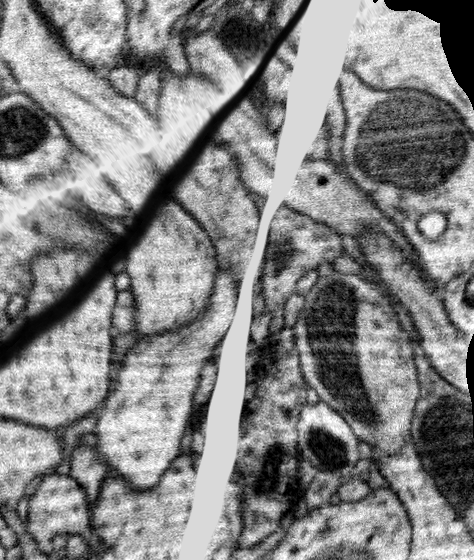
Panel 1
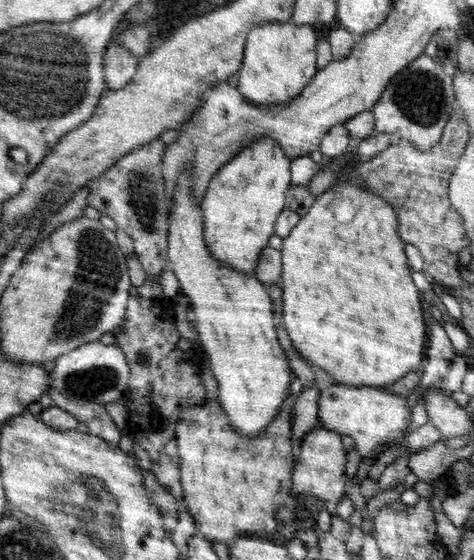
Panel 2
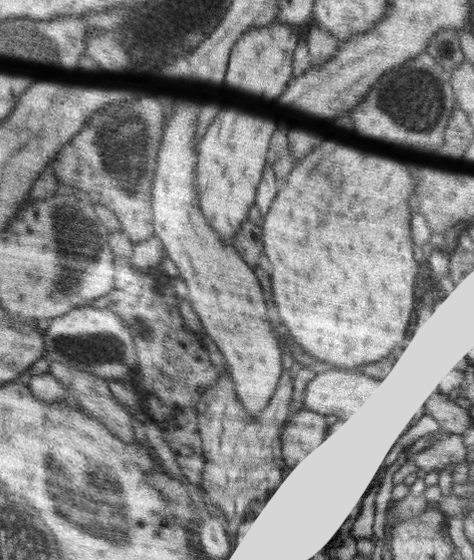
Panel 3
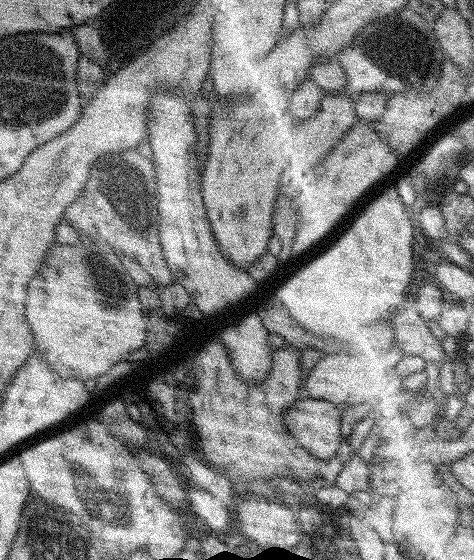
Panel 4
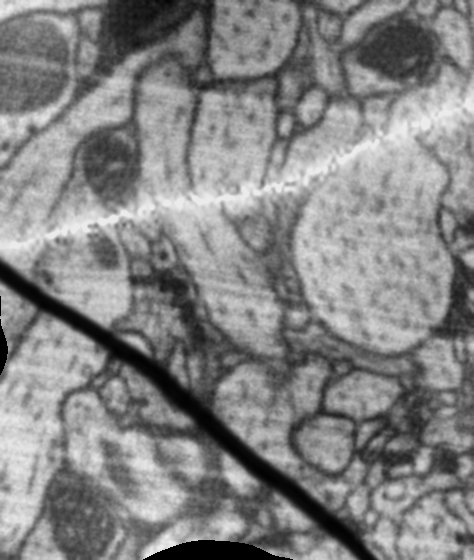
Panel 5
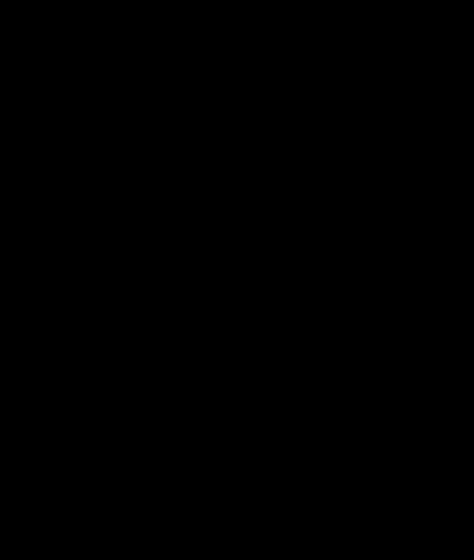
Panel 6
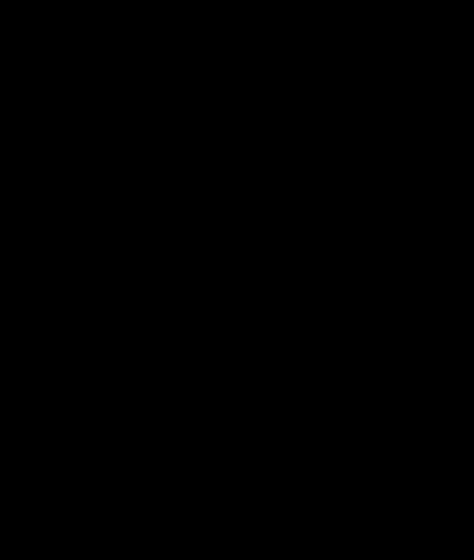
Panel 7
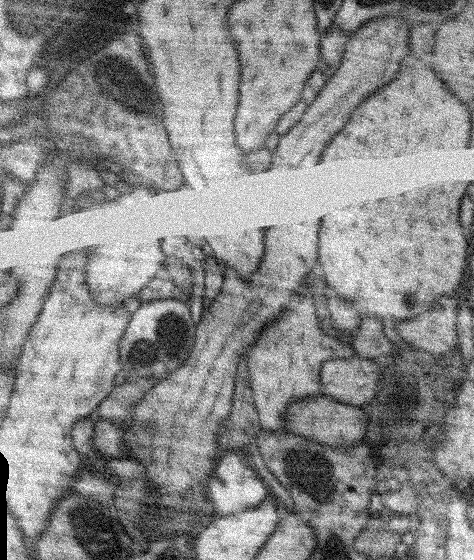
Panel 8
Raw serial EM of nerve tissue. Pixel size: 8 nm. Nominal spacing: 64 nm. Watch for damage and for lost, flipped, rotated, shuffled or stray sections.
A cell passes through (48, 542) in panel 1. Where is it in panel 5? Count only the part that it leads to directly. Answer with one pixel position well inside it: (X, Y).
(329, 442)

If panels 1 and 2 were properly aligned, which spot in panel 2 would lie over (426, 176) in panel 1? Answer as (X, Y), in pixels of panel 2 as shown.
(21, 110)

